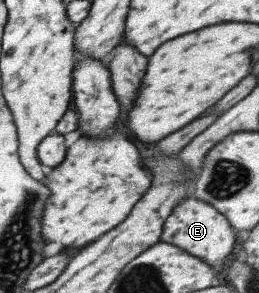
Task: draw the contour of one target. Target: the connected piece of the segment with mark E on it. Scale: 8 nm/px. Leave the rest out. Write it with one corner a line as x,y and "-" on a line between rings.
190,195
183,198
177,206
173,206
171,214
166,216
160,240
178,246
195,258
201,258
209,266
217,266
227,256
231,256
233,246
235,246
235,237
236,235
231,231
231,226
223,214
218,213
207,202
201,202

